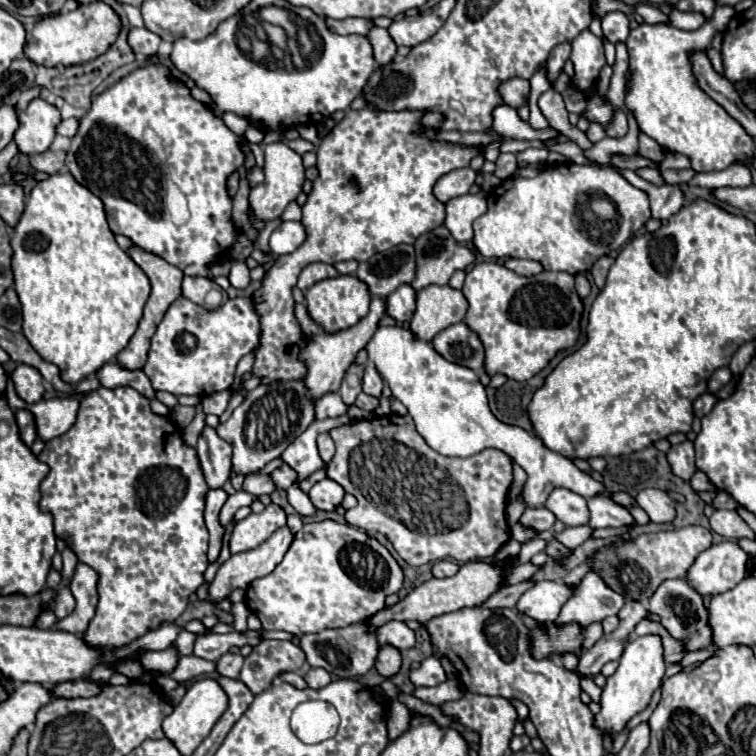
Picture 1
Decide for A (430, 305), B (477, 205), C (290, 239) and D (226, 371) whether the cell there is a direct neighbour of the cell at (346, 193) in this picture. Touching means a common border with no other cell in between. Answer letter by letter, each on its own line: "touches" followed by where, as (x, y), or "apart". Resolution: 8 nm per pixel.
A: apart
B: touches (445, 212)
C: touches (301, 244)
D: touches (259, 321)

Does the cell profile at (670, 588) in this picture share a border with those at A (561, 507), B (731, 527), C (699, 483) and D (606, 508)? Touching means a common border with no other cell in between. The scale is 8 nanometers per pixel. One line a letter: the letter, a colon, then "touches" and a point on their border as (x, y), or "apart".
A: apart
B: apart
C: apart
D: apart

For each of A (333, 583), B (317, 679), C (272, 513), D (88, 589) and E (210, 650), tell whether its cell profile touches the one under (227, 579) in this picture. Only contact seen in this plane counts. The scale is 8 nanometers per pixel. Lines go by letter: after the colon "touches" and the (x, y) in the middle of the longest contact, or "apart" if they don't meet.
A: touches (276, 565)
B: apart
C: touches (260, 543)
D: apart
E: apart

